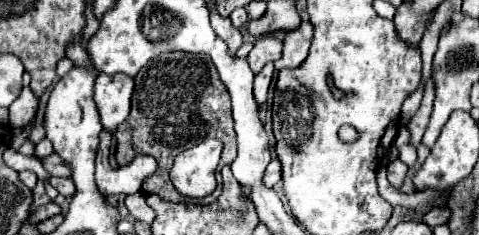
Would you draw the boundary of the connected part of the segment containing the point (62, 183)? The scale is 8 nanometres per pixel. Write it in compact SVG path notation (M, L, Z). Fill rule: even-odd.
M52 177L52 181L50 181L54 187L56 187L56 191L60 193L60 195L64 195L64 197L72 197L74 195L74 191L76 191L76 187L74 187L74 181L72 179L60 179L60 177Z

